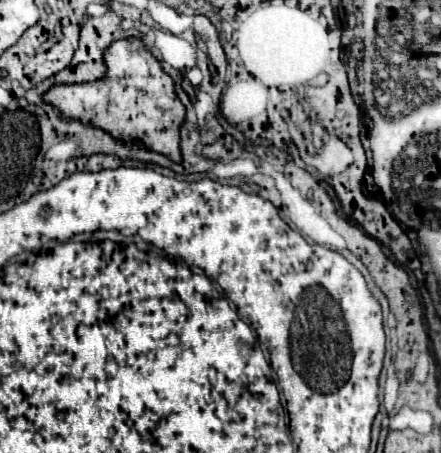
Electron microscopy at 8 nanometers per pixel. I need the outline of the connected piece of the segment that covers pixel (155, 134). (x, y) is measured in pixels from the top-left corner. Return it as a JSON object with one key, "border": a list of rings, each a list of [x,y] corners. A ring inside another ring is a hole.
{"border":[[[138,38],[118,40],[106,52],[108,78],[104,82],[52,86],[44,98],[58,108],[64,118],[92,122],[122,140],[142,140],[154,152],[180,162],[180,122],[184,122],[184,104],[174,94],[172,78],[160,68],[158,60]]]}

